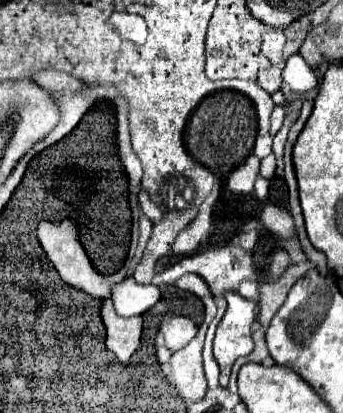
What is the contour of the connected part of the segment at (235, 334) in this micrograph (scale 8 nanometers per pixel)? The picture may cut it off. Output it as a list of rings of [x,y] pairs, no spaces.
[[[228,292],[228,310],[218,324],[214,338],[214,358],[220,366],[220,386],[228,386],[230,370],[236,358],[248,356],[254,350],[252,322],[256,320],[256,302],[242,298],[238,292]]]

